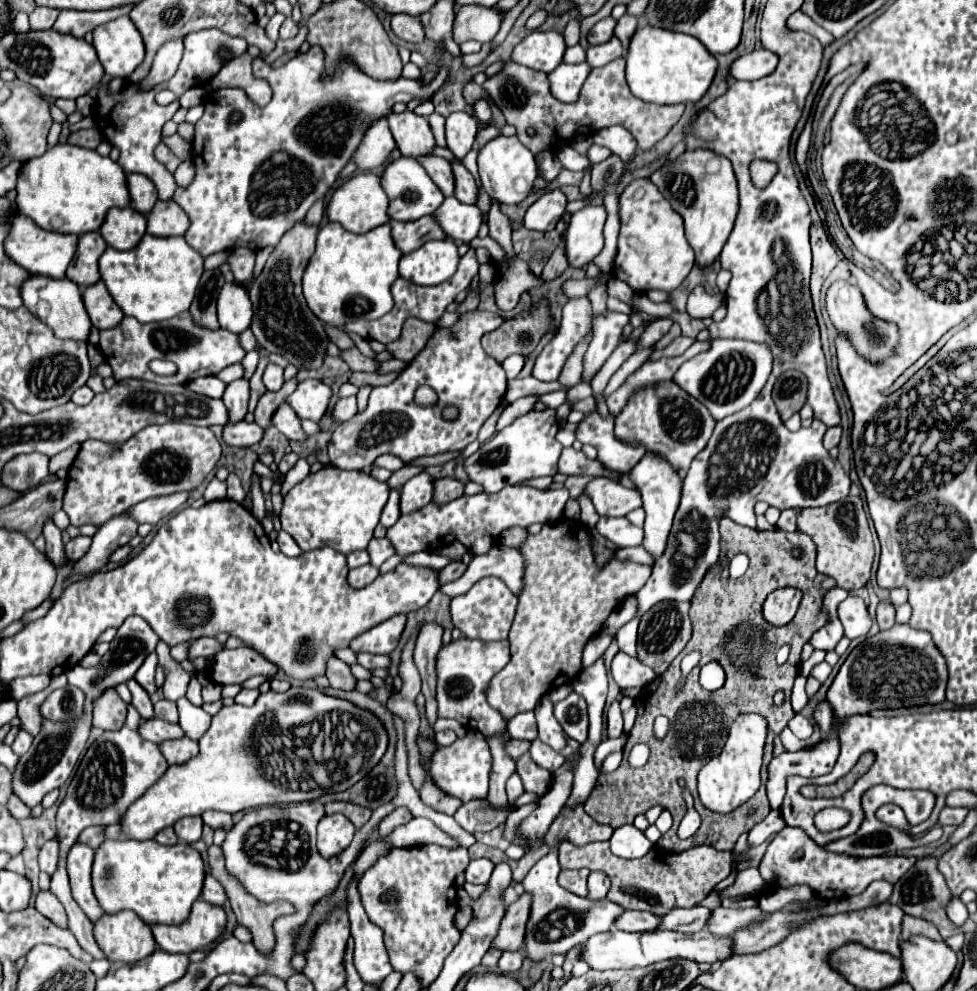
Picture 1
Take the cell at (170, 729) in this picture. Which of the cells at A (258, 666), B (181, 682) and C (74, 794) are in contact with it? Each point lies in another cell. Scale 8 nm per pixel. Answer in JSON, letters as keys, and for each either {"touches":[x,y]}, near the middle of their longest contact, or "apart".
{"A":"apart","B":"apart","C":{"touches":[142,736]}}

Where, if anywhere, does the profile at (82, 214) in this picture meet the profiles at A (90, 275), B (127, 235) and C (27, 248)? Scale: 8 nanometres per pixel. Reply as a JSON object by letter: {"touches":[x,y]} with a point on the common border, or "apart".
{"A":{"touches":[89,231]},"B":{"touches":[108,211]},"C":{"touches":[44,228]}}

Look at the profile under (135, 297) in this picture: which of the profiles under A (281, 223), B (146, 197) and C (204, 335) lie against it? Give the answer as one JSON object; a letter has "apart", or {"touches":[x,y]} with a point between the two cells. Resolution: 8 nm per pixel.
{"A":{"touches":[192,247]},"B":"apart","C":{"touches":[155,321]}}

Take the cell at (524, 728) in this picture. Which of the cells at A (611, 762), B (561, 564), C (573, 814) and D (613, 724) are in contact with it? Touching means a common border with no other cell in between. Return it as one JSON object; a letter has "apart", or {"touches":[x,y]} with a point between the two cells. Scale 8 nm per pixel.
{"A":"apart","B":{"touches":[519,713]},"C":"apart","D":"apart"}

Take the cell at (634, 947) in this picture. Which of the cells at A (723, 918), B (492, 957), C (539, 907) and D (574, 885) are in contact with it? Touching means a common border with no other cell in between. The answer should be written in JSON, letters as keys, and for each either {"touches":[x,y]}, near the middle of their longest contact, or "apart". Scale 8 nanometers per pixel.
{"A":{"touches":[716,935]},"B":"apart","C":{"touches":[597,933]},"D":"apart"}

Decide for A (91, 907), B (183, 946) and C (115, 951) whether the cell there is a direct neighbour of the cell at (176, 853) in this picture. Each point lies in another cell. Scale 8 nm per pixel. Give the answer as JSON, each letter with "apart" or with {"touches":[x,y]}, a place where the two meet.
{"A":{"touches":[92,886]},"B":{"touches":[177,924]},"C":{"touches":[134,913]}}

